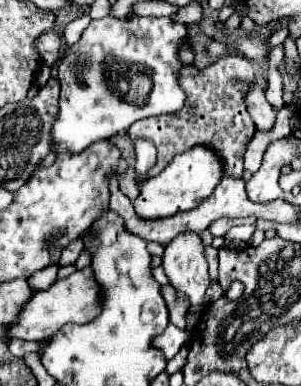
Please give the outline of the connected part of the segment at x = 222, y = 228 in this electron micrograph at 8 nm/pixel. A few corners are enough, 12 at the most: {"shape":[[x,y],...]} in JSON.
{"shape":[[220,218],[210,224],[214,236],[224,236],[232,226],[256,224],[254,218]]}

